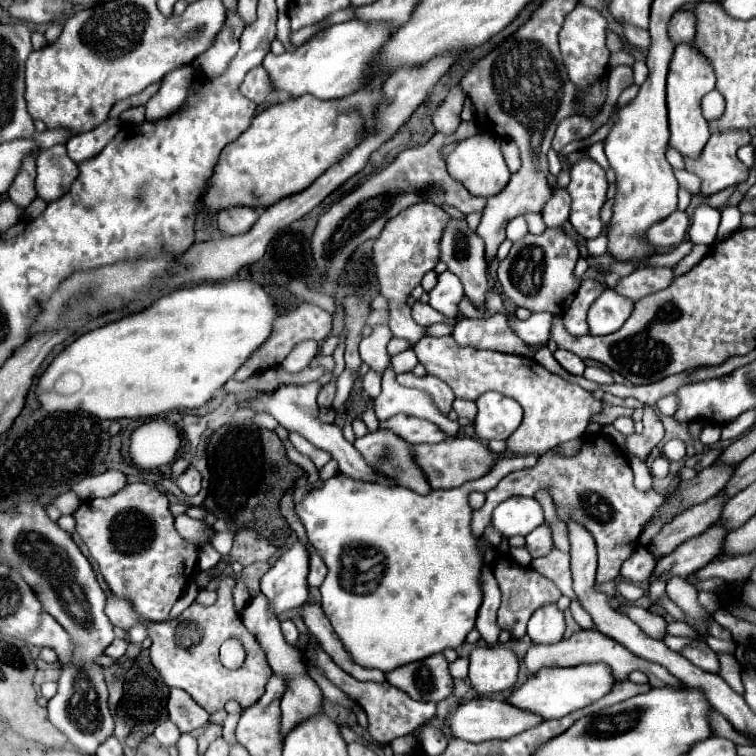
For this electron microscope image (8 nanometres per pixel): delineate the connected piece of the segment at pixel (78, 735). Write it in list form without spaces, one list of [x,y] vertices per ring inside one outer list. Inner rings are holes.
[[[69,663],[63,665],[59,679],[59,689],[53,699],[47,703],[49,721],[63,733],[67,739],[87,755],[95,755],[97,747],[113,735],[113,717],[107,707],[107,685],[101,673],[101,667],[95,663]]]

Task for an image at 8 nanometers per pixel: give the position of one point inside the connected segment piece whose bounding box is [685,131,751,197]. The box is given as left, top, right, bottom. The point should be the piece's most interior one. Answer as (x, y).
(719, 167)

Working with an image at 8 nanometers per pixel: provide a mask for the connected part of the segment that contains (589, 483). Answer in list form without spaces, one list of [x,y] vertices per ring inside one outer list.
[[[587,435],[583,439],[581,449],[573,457],[561,457],[553,449],[543,453],[535,467],[513,471],[507,477],[499,481],[499,485],[491,491],[487,491],[487,501],[481,509],[473,511],[473,533],[475,537],[481,537],[485,527],[489,525],[489,517],[493,509],[511,495],[525,495],[533,497],[539,489],[545,489],[557,509],[557,515],[561,521],[569,523],[575,521],[583,525],[597,543],[597,583],[613,581],[621,573],[621,565],[625,559],[631,557],[631,553],[637,549],[639,535],[643,531],[643,525],[655,515],[655,511],[663,505],[665,497],[649,491],[641,493],[633,485],[633,471],[629,467],[629,461],[625,457],[625,451],[613,443],[607,435]]]

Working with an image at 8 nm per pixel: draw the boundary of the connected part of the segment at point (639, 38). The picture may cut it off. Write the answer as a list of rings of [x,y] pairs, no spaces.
[[[623,25],[625,27],[625,37],[627,42],[642,51],[645,51],[650,46],[650,35],[648,30],[644,30],[638,27],[629,27],[629,25]]]

